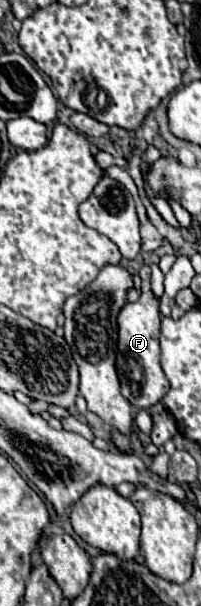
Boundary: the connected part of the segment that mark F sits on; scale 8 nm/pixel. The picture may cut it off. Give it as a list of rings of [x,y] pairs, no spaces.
[[[150,266],[140,268],[142,290],[136,302],[126,302],[118,312],[118,350],[116,350],[116,372],[122,386],[122,396],[138,406],[150,408],[160,402],[168,392],[170,384],[160,366],[160,300],[150,290]]]

